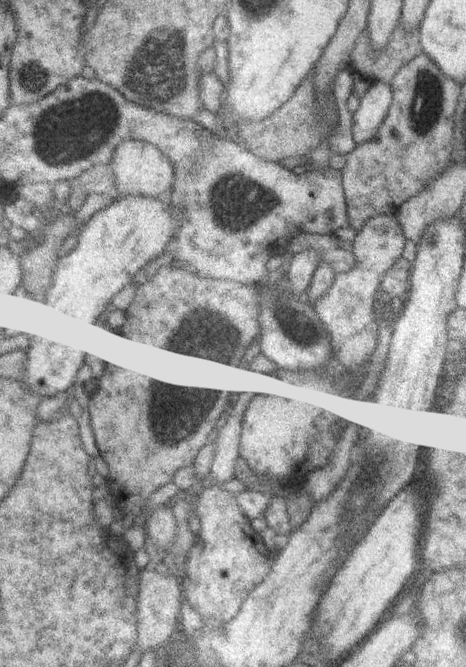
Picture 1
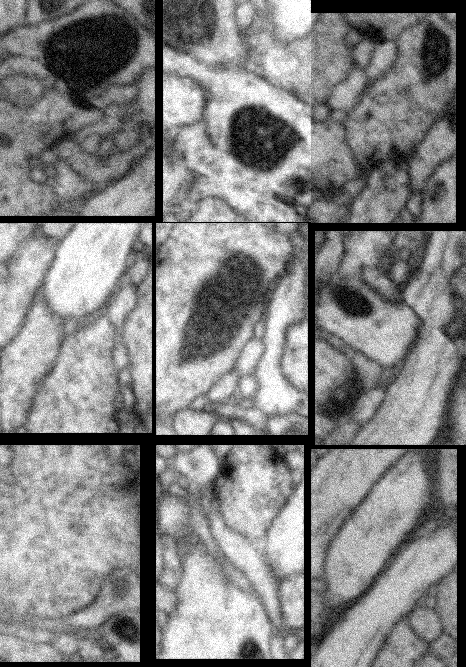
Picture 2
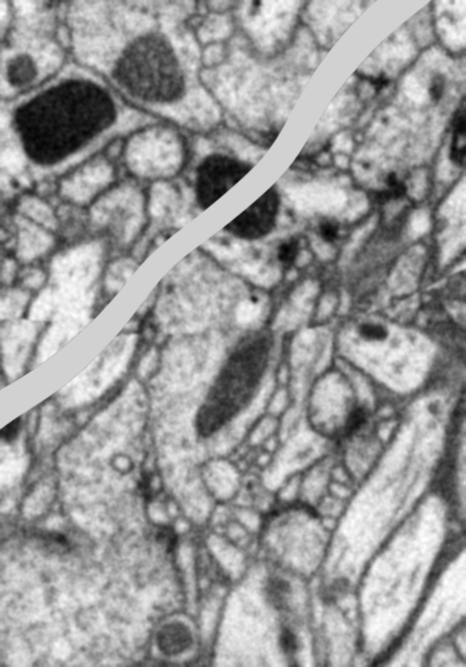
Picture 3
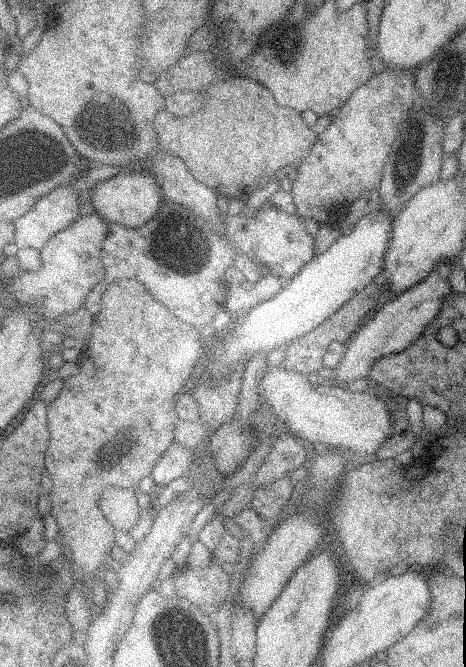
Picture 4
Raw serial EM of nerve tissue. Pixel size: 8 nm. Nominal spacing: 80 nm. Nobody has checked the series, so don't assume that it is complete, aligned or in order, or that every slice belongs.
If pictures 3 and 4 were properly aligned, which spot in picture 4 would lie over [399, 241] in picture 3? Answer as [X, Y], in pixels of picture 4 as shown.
[342, 283]

